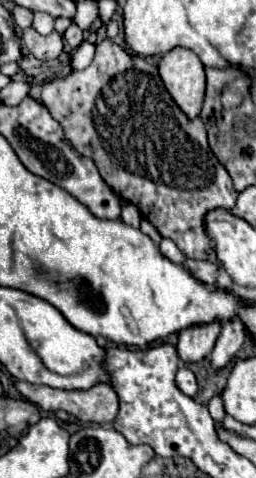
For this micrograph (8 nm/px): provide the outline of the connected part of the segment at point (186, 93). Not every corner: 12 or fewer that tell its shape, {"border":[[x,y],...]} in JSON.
{"border":[[181,46],[159,62],[159,74],[179,108],[197,118],[205,72]]}

